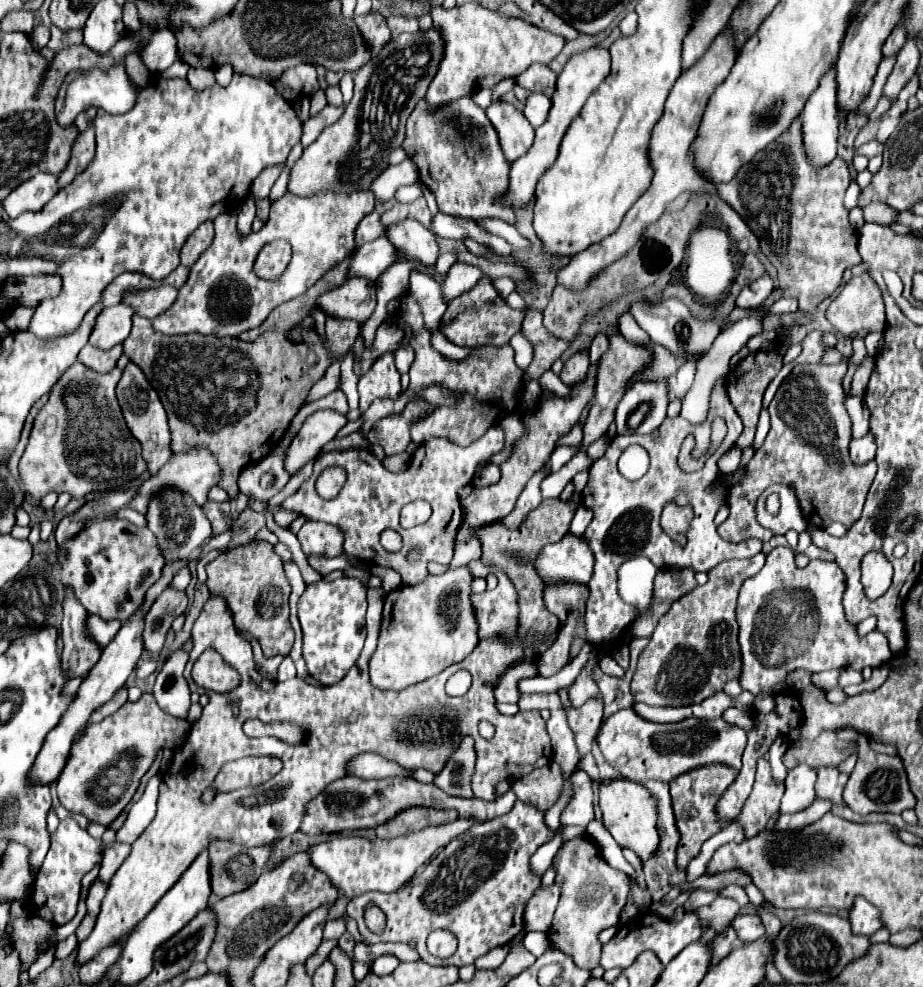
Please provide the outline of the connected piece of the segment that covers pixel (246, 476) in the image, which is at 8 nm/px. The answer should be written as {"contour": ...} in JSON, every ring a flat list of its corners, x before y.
{"contour":[[278,447,268,457,248,465,238,479,238,487,242,493,252,493,254,499,268,501,278,495,288,483,288,475,284,475,284,451]]}

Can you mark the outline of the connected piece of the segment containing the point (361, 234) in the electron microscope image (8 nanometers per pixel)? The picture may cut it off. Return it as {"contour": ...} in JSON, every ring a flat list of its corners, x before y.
{"contour":[[376,211,368,214,360,221,355,231,356,247,360,247,367,241,373,241,385,233,381,221,380,214]]}

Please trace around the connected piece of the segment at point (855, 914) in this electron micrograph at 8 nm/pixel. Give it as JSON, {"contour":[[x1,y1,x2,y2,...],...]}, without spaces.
{"contour":[[860,897,854,901,854,905,850,909,850,923,852,923,852,931,856,935,870,937,882,927,882,917,880,917,878,907,874,907,864,897]]}

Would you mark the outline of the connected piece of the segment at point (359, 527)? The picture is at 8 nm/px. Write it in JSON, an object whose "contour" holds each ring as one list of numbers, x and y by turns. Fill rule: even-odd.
{"contour":[[496,423,492,425,480,439,470,443,468,447,460,447,450,439,430,439,418,447,412,455,412,465,400,475,390,473,384,465,370,453,370,449,344,449,344,451,326,451,314,463,314,473,308,481,300,485,300,489,280,503,282,509,296,511,312,521,324,521,336,525,344,533,344,551,350,557,362,559,374,565,386,565,390,569,400,569,402,583,418,583,426,575,426,563,436,561,448,565,452,561,454,543,458,535,458,527,463,522,463,513,458,501,458,489,472,481,478,465,490,461,496,451,504,449,504,431],[326,467,342,467,346,471,346,483,340,493,326,501,316,493,316,477],[416,499,424,499,432,507,432,517,414,529,402,529,398,523,400,509],[384,529,400,531,404,547,400,553,388,553,380,545,380,533],[418,547,420,555,416,561,408,559,408,553]]}

